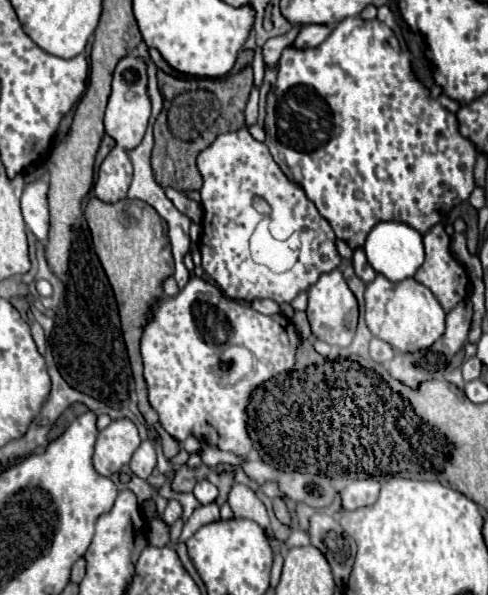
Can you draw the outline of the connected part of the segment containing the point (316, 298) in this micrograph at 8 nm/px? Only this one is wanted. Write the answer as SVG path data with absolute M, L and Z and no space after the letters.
M339 269L321 275L321 279L309 287L307 291L309 295L309 305L307 305L307 317L311 323L311 331L317 339L329 343L329 345L337 345L337 347L347 347L355 335L355 327L357 327L357 301L353 297L353 293L349 291L343 273Z

